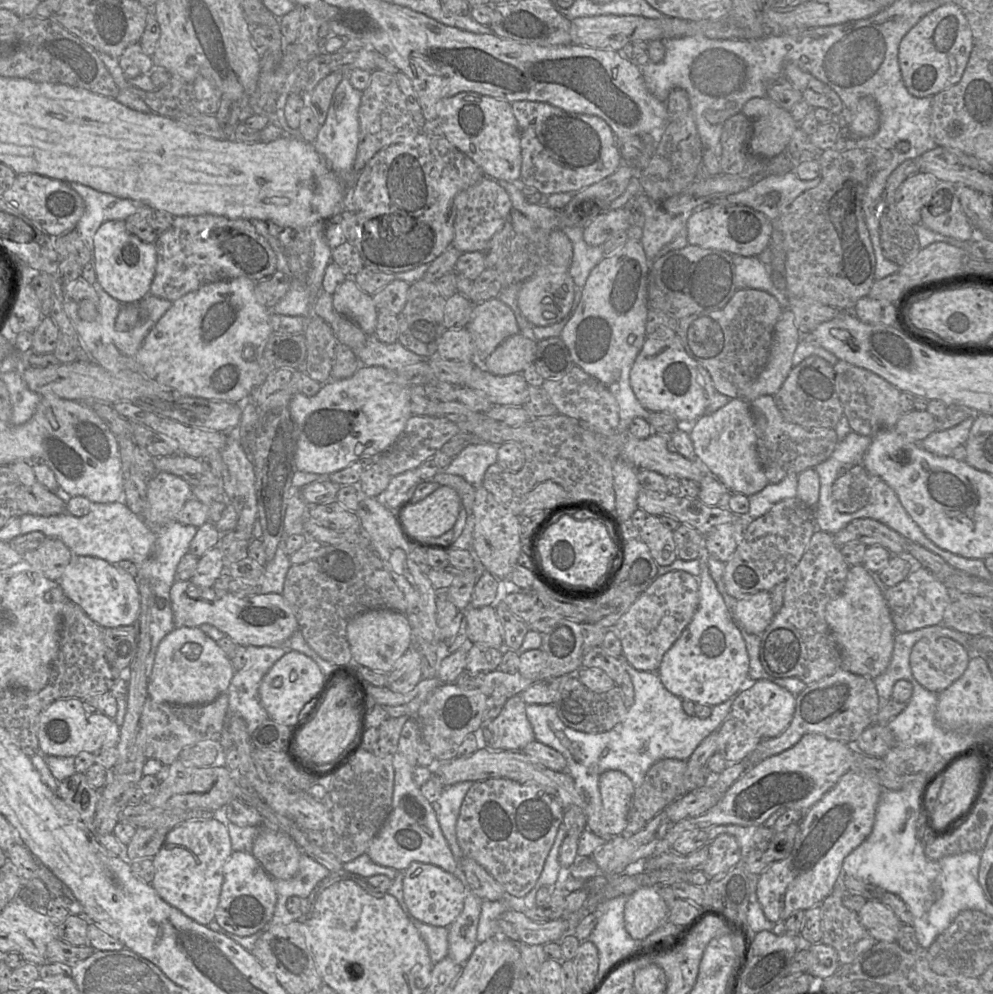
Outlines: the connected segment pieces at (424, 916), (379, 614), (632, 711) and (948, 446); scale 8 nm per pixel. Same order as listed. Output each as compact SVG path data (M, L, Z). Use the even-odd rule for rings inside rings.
M411 863L404 871L403 899L410 915L417 921L436 927L448 928L461 913L468 894L466 882L440 867L425 863Z
M371 609L359 614L348 623L346 632L354 662L386 673L412 645L412 628L406 615L389 609Z
M623 655L619 657L619 660L632 681L634 703L628 709L625 718L610 731L597 734L576 731L563 724L553 704L526 705L526 715L533 728L535 741L553 748L566 759L567 766L565 772L573 778L576 787L584 794L586 799L584 813L587 828L605 841L614 836L610 836L608 826L605 825L605 821L602 818L602 799L599 790L600 775L609 770L621 771L629 777L635 788L639 787L644 781L647 771L656 762L663 759L688 760L700 743L711 733L715 732L729 717L733 702L733 699L729 699L722 704L713 706L711 715L705 719L689 716L683 709L682 699L673 695L663 686L658 671L637 671Z
M971 414L962 423L944 431L935 431L920 442L924 450L941 457L948 457L959 446L967 441L975 414Z

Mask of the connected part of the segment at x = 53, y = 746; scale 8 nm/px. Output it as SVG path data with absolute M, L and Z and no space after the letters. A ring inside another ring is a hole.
M64 698L55 700L41 713L37 736L42 755L76 757L81 752L94 753L105 747L115 747L119 742L120 728L114 719L100 713L86 701Z

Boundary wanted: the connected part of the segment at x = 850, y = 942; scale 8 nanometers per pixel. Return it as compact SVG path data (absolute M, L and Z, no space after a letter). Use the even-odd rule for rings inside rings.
M841 877L840 883L821 904L822 942L836 950L840 964L853 962L876 943L876 940L861 924L858 913L844 906L843 898L846 892L847 889Z

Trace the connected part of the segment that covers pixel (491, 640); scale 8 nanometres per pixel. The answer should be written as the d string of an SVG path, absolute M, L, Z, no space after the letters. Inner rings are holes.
M494 606L467 608L464 611L467 621L467 638L472 643L493 648L503 648L503 626Z

